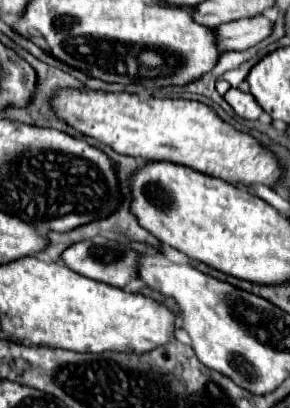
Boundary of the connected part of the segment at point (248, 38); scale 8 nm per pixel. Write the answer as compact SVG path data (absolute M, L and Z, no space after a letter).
M266 16L242 18L242 20L228 22L216 28L220 52L252 48L270 34L272 34L272 22Z

